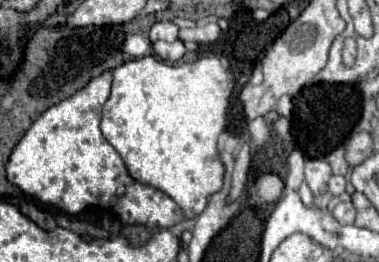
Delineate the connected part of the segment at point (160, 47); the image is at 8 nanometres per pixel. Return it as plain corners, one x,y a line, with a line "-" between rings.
175,40
175,42
155,42
153,50
155,50
155,56
159,56
165,62
177,62
185,54
185,46
183,46
181,40

